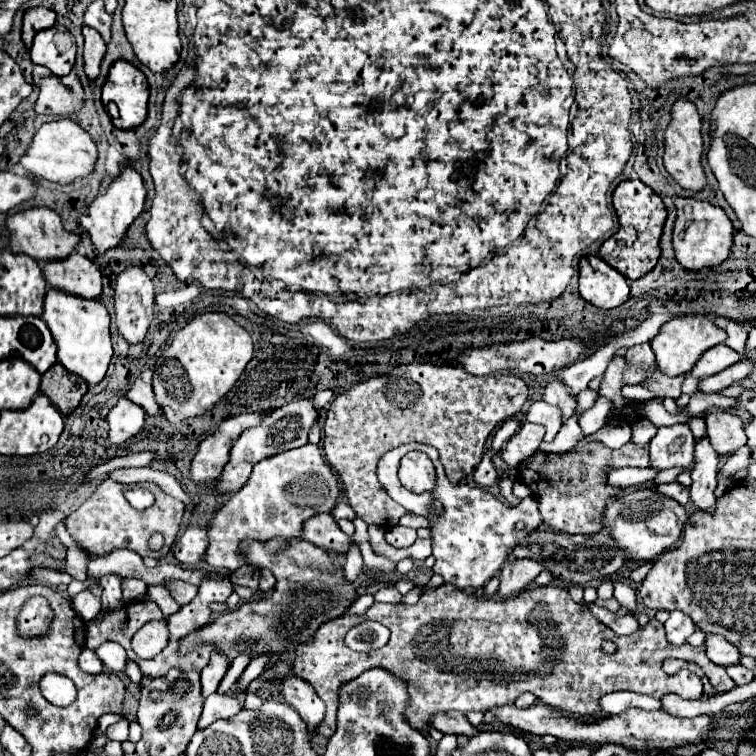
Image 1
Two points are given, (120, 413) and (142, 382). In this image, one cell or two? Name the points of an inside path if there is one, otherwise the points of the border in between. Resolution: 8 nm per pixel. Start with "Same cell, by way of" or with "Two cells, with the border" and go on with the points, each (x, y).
Two cells, with the border (123, 393), (131, 402), (135, 402), (135, 404), (141, 406), (141, 408), (145, 410), (146, 415)

